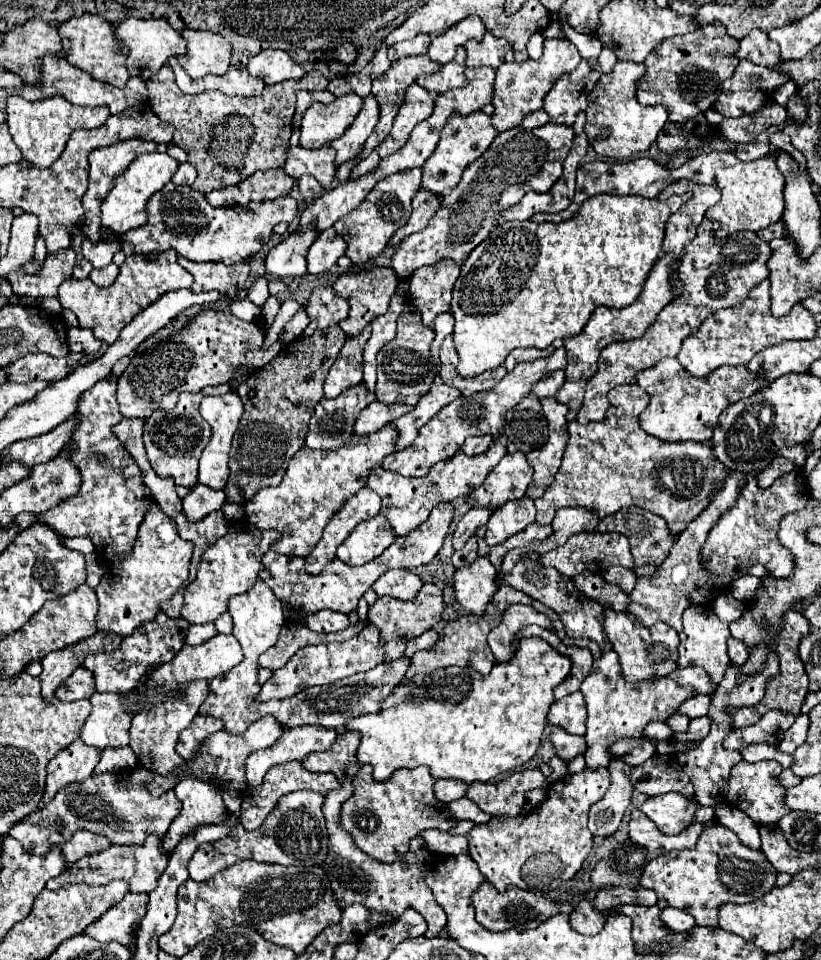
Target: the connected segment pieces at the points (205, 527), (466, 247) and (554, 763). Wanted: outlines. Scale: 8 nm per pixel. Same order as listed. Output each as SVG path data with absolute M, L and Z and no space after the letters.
M212 511L208 515L208 519L202 519L202 521L196 521L196 523L184 521L184 529L178 529L178 533L180 533L182 539L194 543L194 557L192 557L192 563L190 563L190 579L194 579L204 551L212 543L216 543L216 539L220 539L228 533L228 521L226 521L222 511Z
M546 123L538 129L516 127L496 135L488 151L480 155L472 167L464 169L460 183L446 195L440 195L440 211L436 211L430 223L420 233L408 235L408 239L404 239L394 251L390 267L396 277L400 281L408 279L416 269L442 259L452 259L462 265L472 249L496 231L498 215L502 211L516 205L528 191L548 193L552 189L562 175L562 163L572 147L572 141L572 127L558 123Z
M556 757L550 761L550 767L552 767L552 775L548 777L548 781L550 781L550 783L552 783L552 781L556 781L556 779L562 779L562 777L566 775L566 771L568 771L568 769L566 769L566 767L568 767L568 763L564 763L562 759L556 759Z

